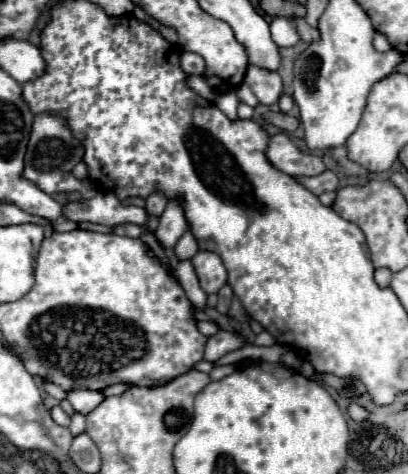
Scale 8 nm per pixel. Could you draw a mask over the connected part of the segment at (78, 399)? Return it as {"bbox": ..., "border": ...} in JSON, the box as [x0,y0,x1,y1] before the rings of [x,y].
{"bbox":[67,391,105,415],"border":[[[69,391],[67,393],[67,401],[81,415],[91,413],[103,399],[105,399],[105,395],[101,391]]]}

